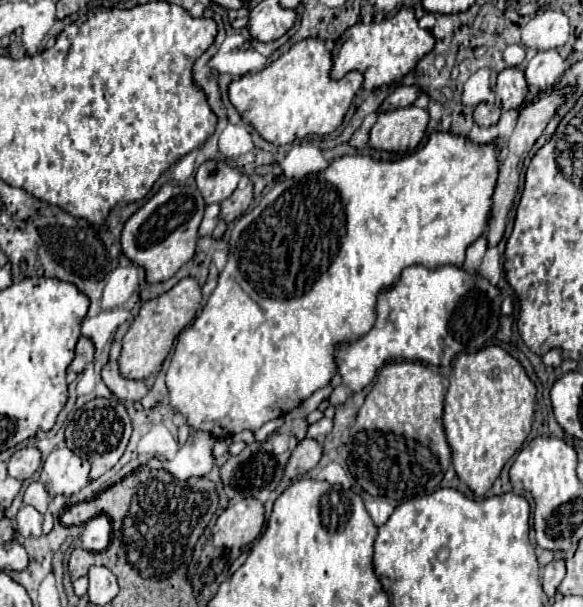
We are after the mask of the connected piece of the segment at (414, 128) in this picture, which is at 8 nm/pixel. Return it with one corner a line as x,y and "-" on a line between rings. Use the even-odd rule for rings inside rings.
406,106
392,112
380,112
370,130
370,146
382,152
412,152
424,136
428,112
424,108

